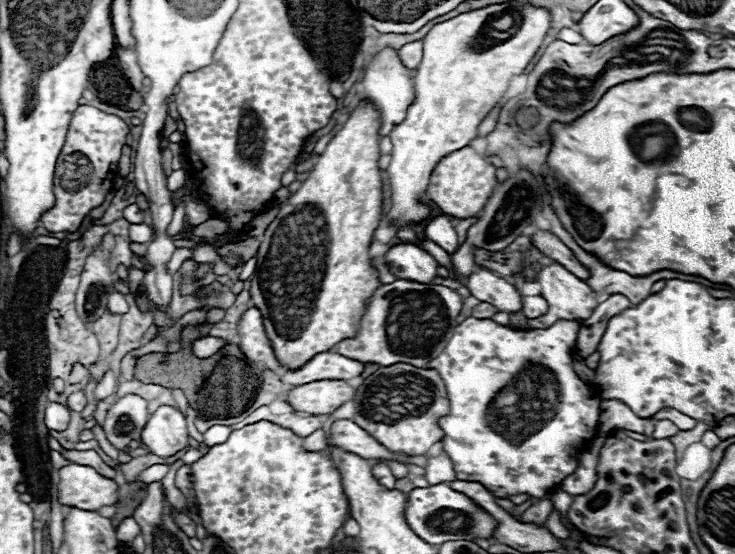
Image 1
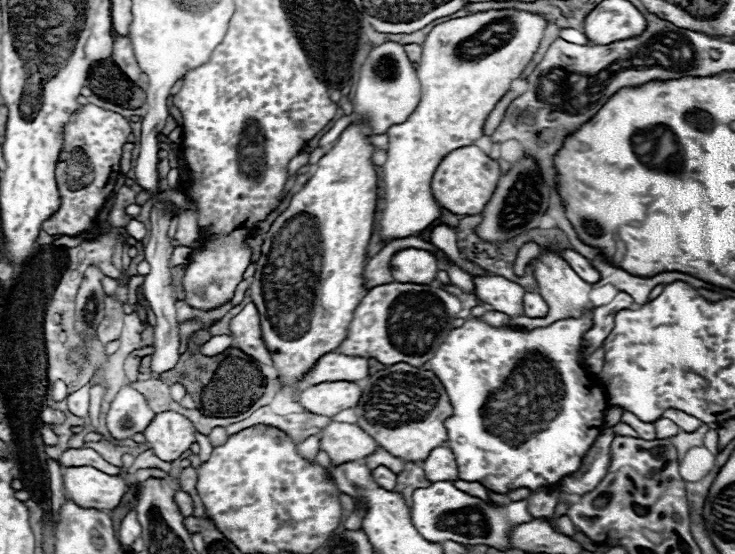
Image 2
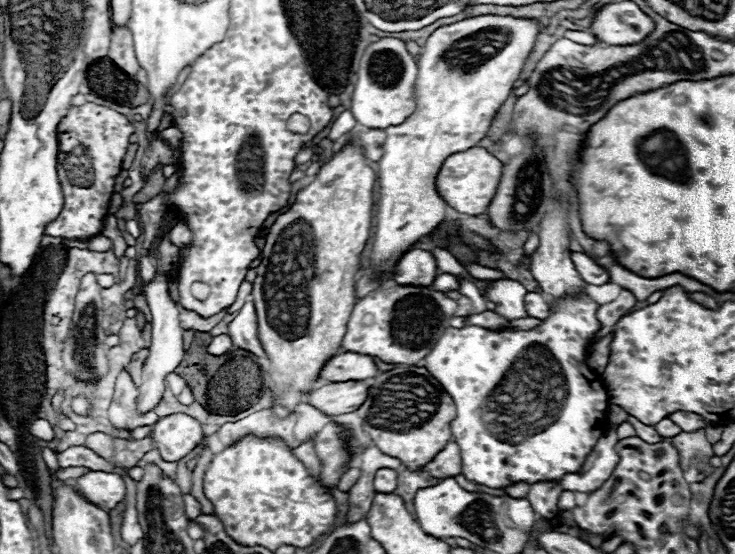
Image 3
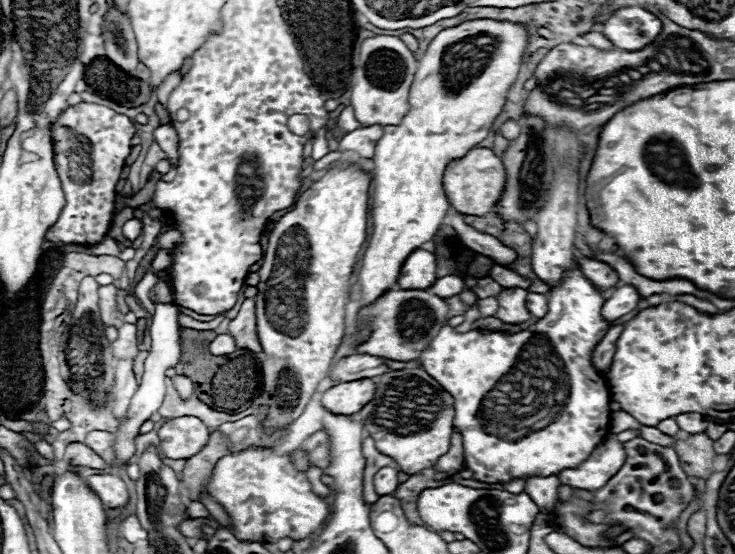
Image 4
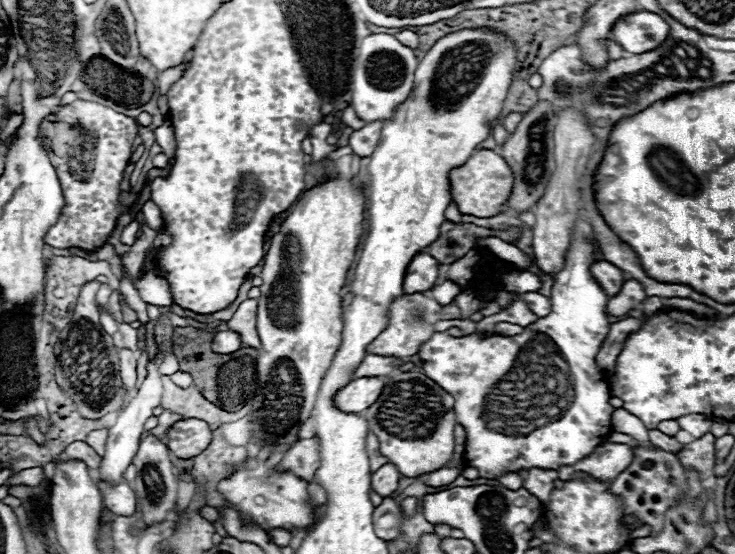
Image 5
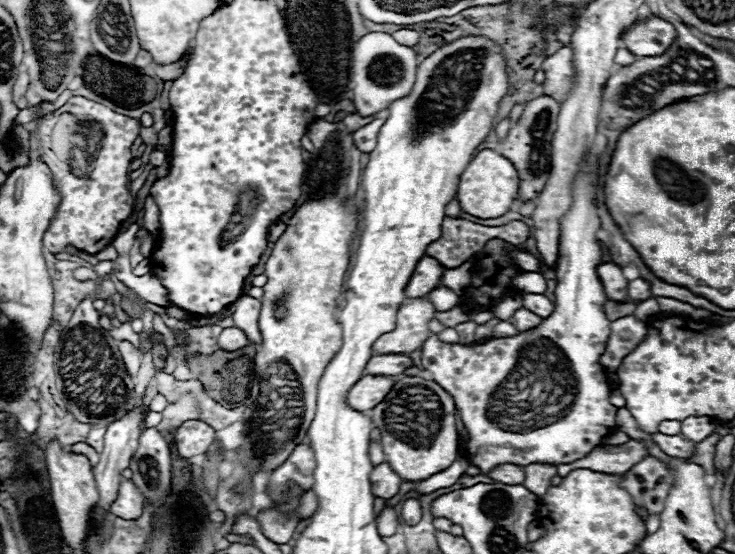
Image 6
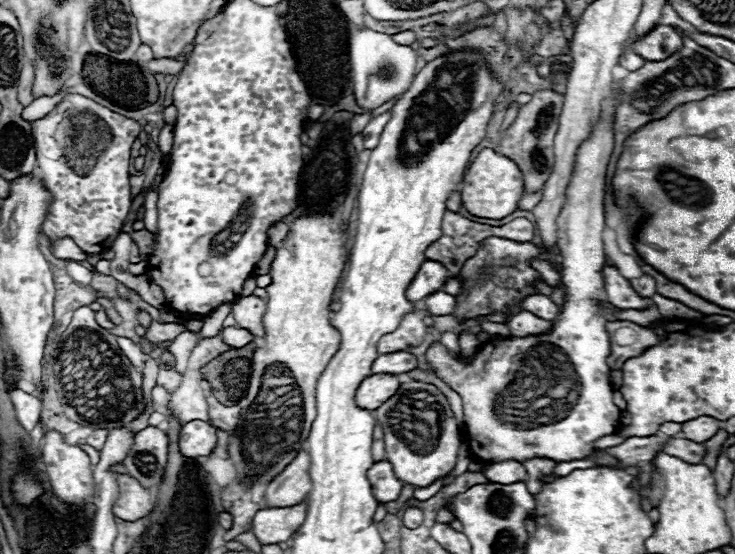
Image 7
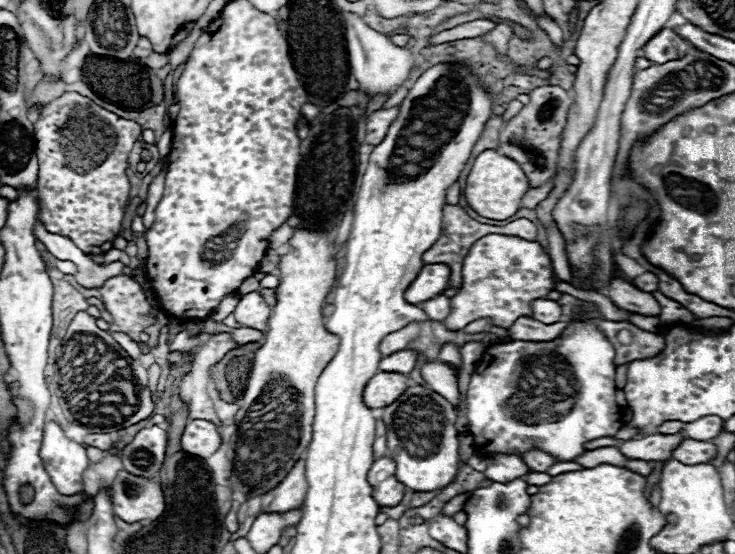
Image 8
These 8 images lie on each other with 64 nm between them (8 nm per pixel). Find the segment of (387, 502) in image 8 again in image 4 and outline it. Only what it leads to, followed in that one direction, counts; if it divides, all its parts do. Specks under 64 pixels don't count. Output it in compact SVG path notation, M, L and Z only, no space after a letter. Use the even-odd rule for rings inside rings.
M384 466L376 472L374 476L374 486L376 486L376 492L380 496L386 496L386 494L392 494L396 488L398 488L398 472L390 466Z

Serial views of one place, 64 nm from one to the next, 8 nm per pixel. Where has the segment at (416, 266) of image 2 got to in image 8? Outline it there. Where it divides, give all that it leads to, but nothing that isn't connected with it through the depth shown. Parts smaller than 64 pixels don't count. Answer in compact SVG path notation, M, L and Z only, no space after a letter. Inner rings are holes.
M424 264L416 280L406 288L404 298L410 304L426 302L448 288L450 268L446 264Z

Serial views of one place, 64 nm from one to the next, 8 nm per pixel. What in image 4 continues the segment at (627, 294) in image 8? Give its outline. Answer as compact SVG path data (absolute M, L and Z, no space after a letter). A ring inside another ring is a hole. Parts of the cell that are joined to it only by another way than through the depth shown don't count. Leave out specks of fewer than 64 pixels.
M580 258L578 260L584 276L598 288L612 288L618 284L618 274L614 268L610 268L604 262L590 260L590 258Z

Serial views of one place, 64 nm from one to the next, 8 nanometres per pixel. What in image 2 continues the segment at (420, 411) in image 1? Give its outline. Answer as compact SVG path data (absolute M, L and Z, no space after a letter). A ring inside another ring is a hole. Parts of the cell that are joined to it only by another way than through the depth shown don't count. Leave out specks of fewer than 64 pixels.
M394 364L368 376L360 386L362 398L356 406L358 426L392 456L406 462L424 462L434 448L448 440L444 420L450 418L454 410L442 382L430 370Z

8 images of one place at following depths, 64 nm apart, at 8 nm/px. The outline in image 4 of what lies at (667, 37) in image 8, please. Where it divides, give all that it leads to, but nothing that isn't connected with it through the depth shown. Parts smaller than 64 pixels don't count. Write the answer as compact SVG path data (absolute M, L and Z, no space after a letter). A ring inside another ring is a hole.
M628 6L616 10L602 26L600 32L616 46L628 52L640 50L662 32L662 22L644 8Z

